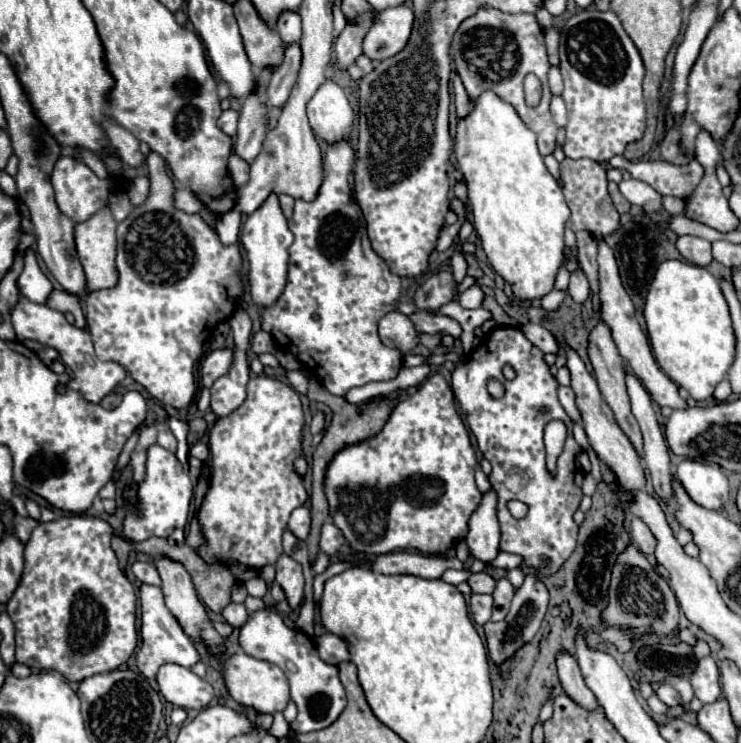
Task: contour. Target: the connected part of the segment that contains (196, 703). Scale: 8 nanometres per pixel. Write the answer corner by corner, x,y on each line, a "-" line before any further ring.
163,664
157,672
157,684
163,698
179,708
201,710
213,700
211,684
179,664

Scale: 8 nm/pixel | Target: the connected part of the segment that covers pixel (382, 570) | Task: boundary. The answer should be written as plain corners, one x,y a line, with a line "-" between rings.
391,552
375,556
371,570
379,574
413,574
419,578
441,578
447,568
461,570
463,564
457,558
423,556
419,552

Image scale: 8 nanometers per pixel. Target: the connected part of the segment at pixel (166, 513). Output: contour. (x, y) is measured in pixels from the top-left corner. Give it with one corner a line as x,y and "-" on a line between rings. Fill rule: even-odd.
151,446
147,452
147,478
137,486
137,498
139,498
139,510
141,518
135,516
135,510
131,510
125,516
123,524
123,536
133,538
135,542
147,540
151,536
167,538
175,528
185,528
189,510
191,510
191,498
193,498
193,484
189,480
189,474
183,470
175,454
167,452
161,446

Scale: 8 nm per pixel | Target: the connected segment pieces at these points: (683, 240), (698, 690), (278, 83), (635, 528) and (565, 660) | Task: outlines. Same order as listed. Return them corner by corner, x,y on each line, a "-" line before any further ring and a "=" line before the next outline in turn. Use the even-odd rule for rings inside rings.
681,236
677,240
677,250
681,252
681,256
697,266
707,266
713,256
711,256
711,242
703,240
703,238
695,238
695,236
=
711,656
701,658
695,666
695,672
691,672
691,686
695,690
695,696
703,702
715,702
721,696
721,686
719,686
719,668
=
291,44
285,50
283,64
273,72
271,82
267,86
267,104
269,106
281,108
287,102
291,88
297,80
299,66
301,66
301,48
299,48
299,44
=
633,518
633,520
631,520
629,536
631,536
631,542
633,542
645,556
651,556
651,554
653,554
653,550
655,550
655,538
653,538
653,534
649,532
649,528
647,528
639,518
=
567,650
559,652
557,656
557,670
559,670
559,680
561,680
561,686
563,690
581,706
593,710
597,708
597,700
593,696
593,692
587,688
585,680
583,680
583,674
579,670
579,664
575,660
573,654
569,654

